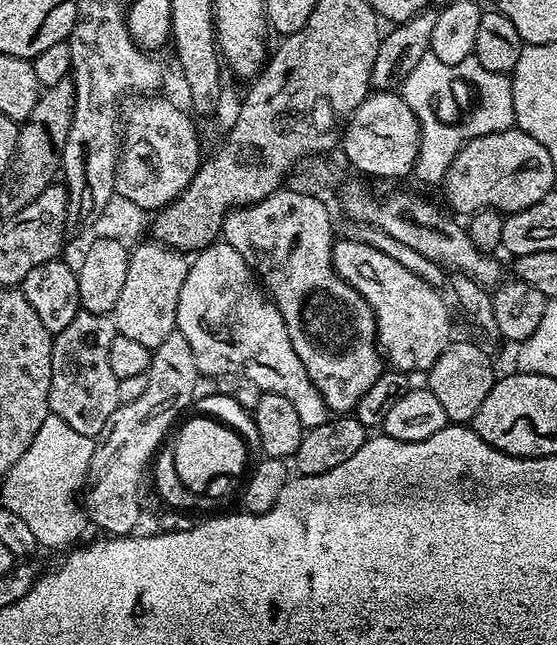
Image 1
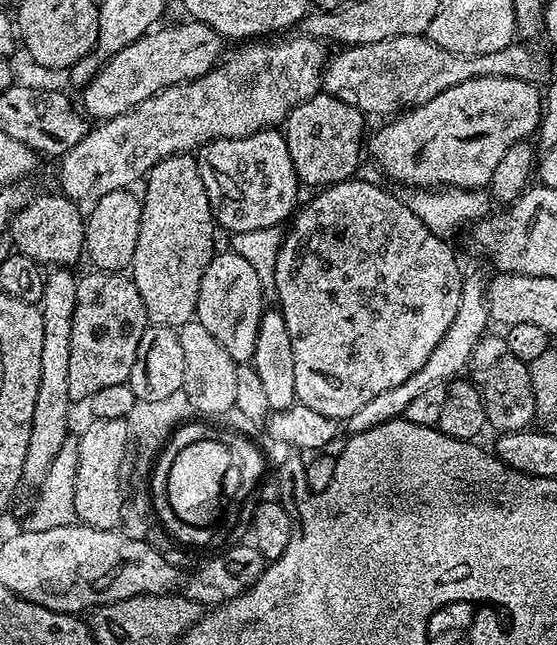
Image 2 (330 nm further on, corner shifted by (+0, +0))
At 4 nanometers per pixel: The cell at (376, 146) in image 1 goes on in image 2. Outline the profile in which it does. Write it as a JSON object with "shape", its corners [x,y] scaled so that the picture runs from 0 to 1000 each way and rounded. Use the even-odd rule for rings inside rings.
{"shape":[[[569,146],[542,157],[506,194],[513,226],[540,287],[562,285],[562,293],[580,295],[591,285],[634,278],[650,254],[646,228],[657,223],[654,191],[654,175],[614,158],[605,149]]]}

